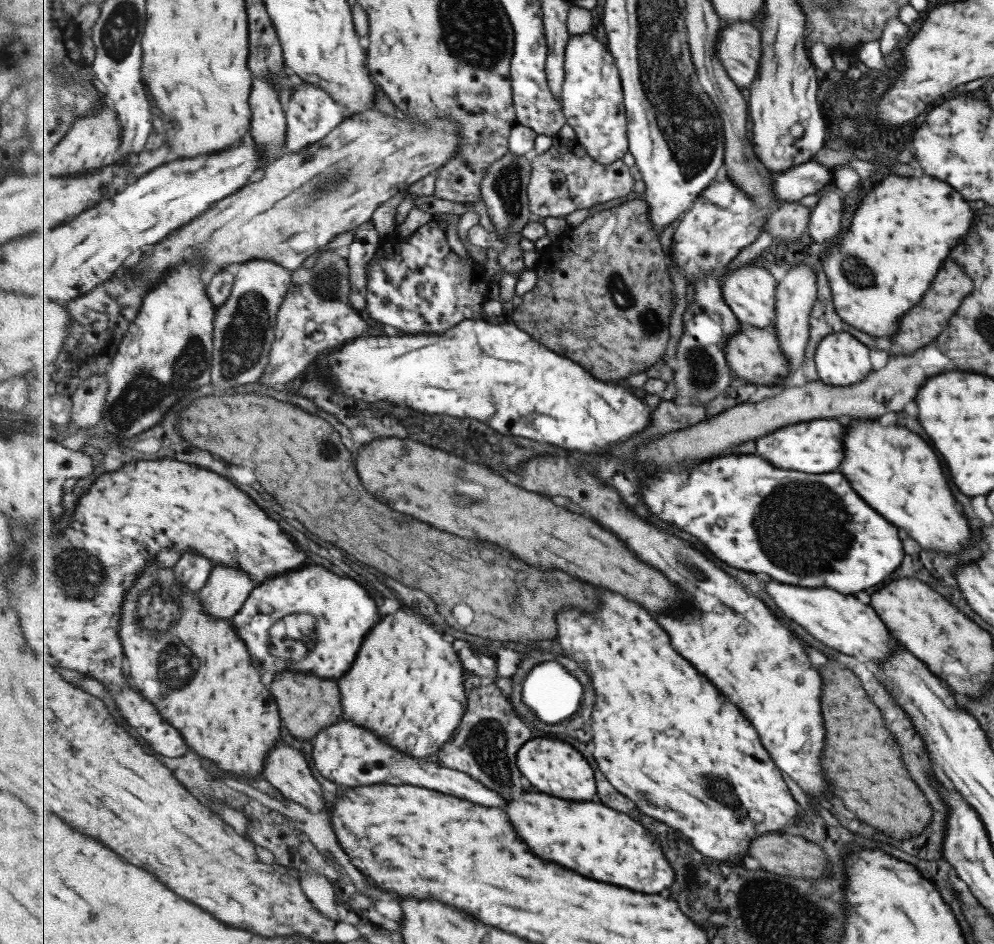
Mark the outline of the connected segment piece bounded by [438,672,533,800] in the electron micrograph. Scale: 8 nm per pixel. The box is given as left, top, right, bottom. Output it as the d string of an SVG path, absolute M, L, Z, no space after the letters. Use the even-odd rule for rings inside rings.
M467 672L465 678L469 692L468 712L461 726L457 727L456 734L441 748L438 759L445 767L470 774L487 788L493 788L511 800L529 788L517 758L521 746L533 738L533 730L515 714L513 704L507 700L507 696L503 696L503 690L499 690L495 684L485 686L485 678L479 678L472 672Z

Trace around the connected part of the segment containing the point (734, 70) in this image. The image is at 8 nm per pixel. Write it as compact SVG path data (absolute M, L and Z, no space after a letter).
M735 21L721 29L717 56L740 89L751 90L761 71L761 37L762 31L751 21Z

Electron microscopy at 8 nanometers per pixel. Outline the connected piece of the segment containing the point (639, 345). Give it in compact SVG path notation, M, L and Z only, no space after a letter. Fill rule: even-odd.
M645 199L626 200L615 208L605 208L592 217L588 216L577 228L551 241L534 267L537 286L523 295L523 303L514 308L514 324L553 352L577 361L602 381L621 380L649 370L667 352L671 340L671 314L675 306L667 260L652 224ZM565 239L571 239L571 258L563 264L561 272L557 272L561 280L545 280L545 276L541 276L541 266L549 264L552 268L557 260L561 260Z

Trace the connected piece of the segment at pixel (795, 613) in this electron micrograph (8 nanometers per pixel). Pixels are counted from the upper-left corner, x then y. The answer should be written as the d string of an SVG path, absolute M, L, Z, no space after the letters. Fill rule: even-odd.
M770 580L765 584L765 593L771 596L787 618L799 623L815 640L849 656L862 654L874 663L889 658L893 638L885 623L867 604L830 588L803 588Z

